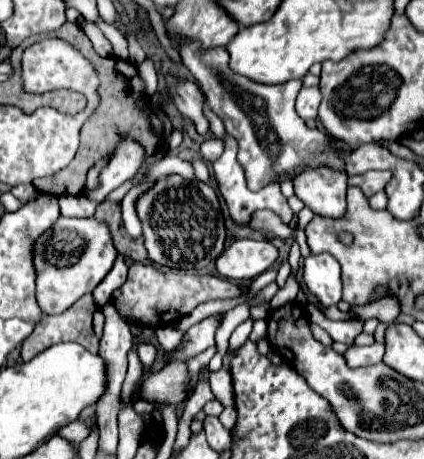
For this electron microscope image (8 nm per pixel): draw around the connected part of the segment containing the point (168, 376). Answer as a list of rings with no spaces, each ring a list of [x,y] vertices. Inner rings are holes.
[[[172,361],[142,381],[140,397],[144,397],[150,403],[180,405],[188,395],[188,387],[188,365],[184,361]]]

